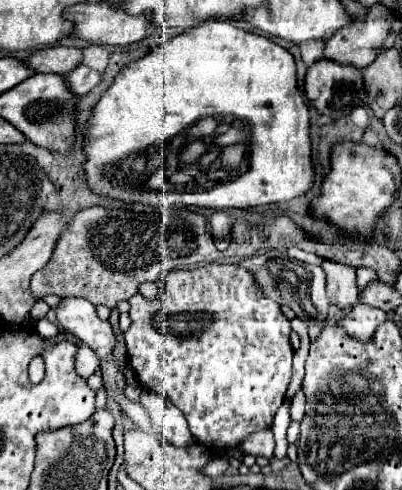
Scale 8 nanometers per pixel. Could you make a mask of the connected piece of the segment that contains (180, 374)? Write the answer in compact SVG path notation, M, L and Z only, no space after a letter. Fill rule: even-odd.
M204 264L192 270L174 270L166 274L156 300L148 300L138 292L128 302L132 320L124 332L128 364L140 386L174 402L188 420L188 428L198 444L208 450L236 448L250 434L272 428L292 376L294 352L288 338L290 322L280 306L264 296L248 270L232 264Z

